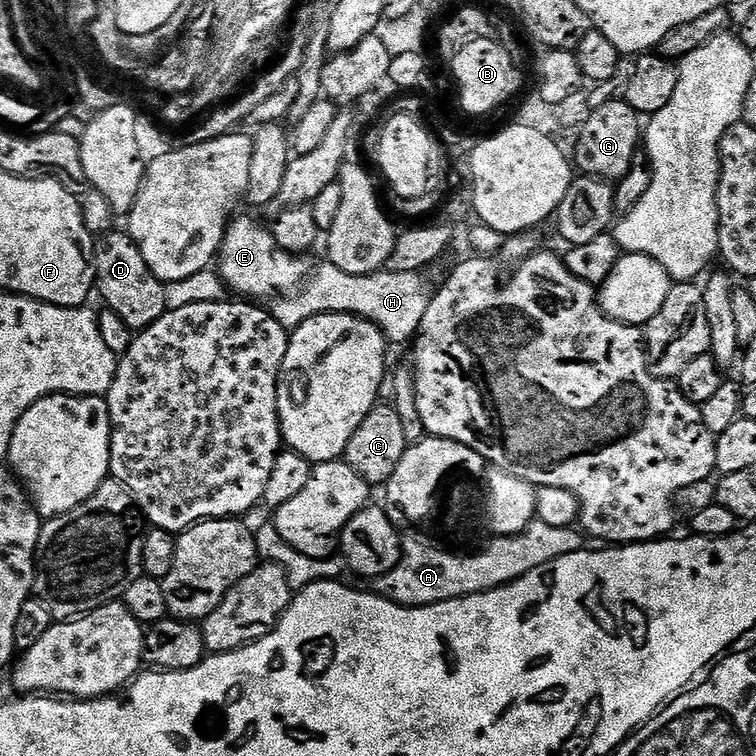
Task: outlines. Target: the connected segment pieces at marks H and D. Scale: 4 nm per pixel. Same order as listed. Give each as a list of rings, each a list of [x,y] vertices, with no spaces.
[[[327,262],[321,264],[322,266],[319,265],[309,275],[308,280],[301,285],[301,288],[293,296],[277,297],[271,301],[271,314],[284,329],[291,332],[302,322],[323,313],[346,313],[376,324],[389,345],[411,343],[415,339],[416,332],[421,326],[422,317],[426,314],[432,297],[431,287],[428,288],[424,280],[425,277],[421,273],[394,271],[388,268],[376,272],[374,275],[354,275],[347,274],[344,270],[340,270]]]
[[[113,230],[96,245],[96,288],[105,300],[107,311],[118,314],[126,326],[134,330],[149,328],[169,311],[165,281],[152,273],[146,258],[138,250],[131,236],[124,230]]]

